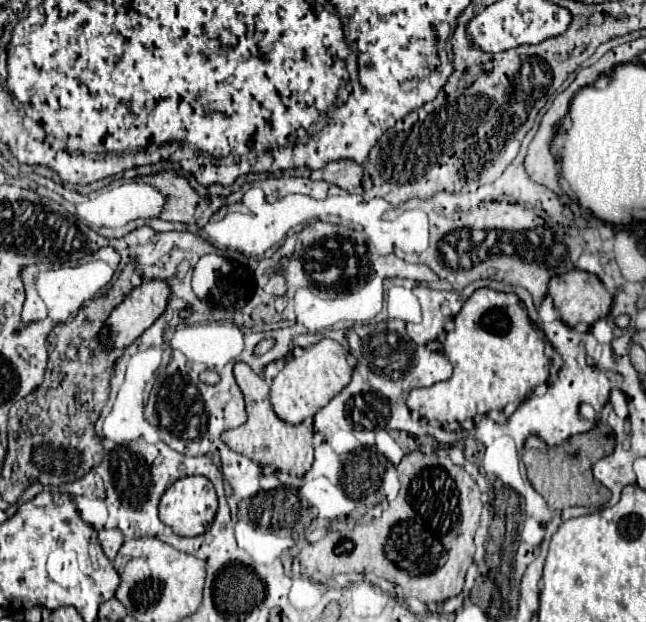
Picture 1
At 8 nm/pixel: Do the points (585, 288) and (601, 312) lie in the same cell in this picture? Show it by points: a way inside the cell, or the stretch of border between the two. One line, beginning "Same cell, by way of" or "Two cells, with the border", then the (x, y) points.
Same cell, by way of (596, 301)

